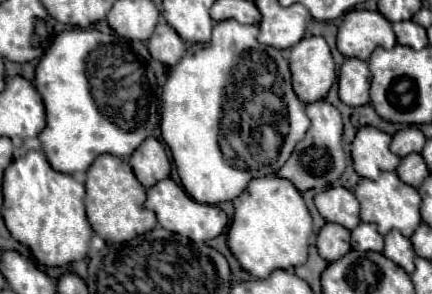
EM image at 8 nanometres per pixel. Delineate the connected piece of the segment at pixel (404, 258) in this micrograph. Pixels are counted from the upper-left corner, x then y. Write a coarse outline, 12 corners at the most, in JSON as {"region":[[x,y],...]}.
{"region":[[396,229],[384,237],[384,255],[406,273],[414,271],[414,249]]}

